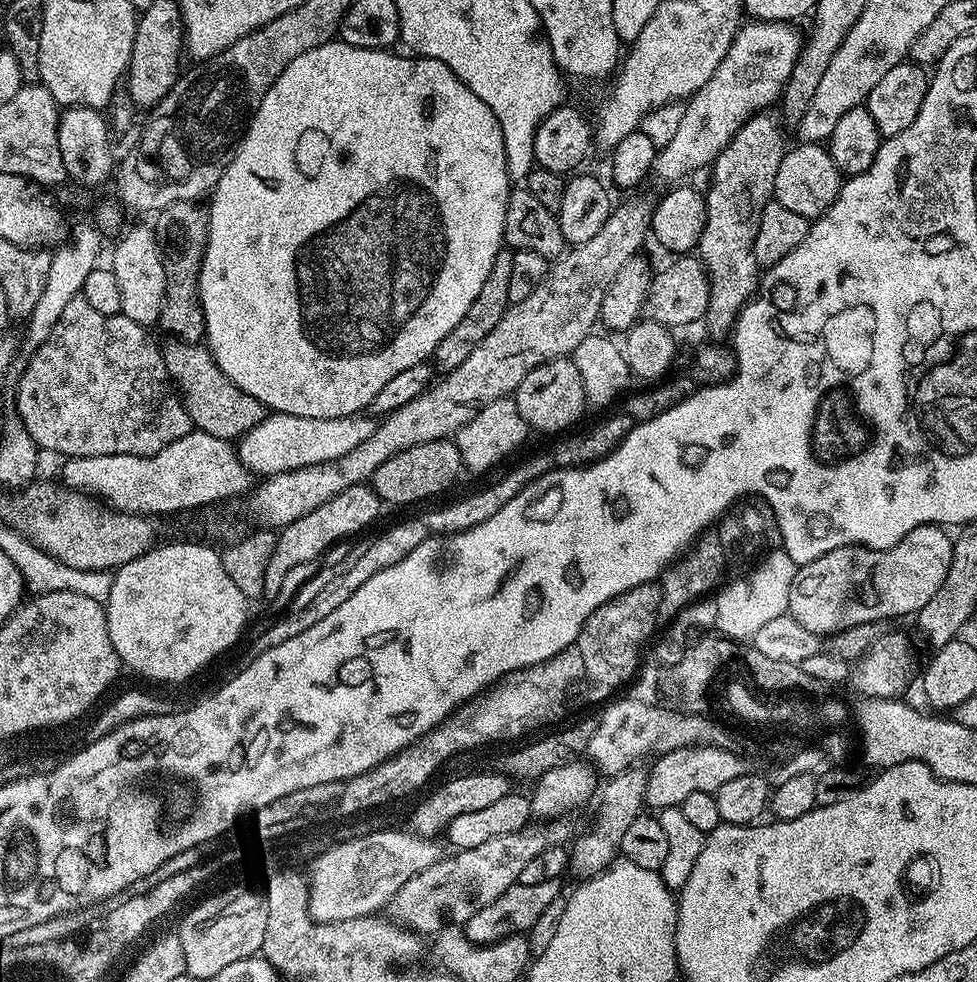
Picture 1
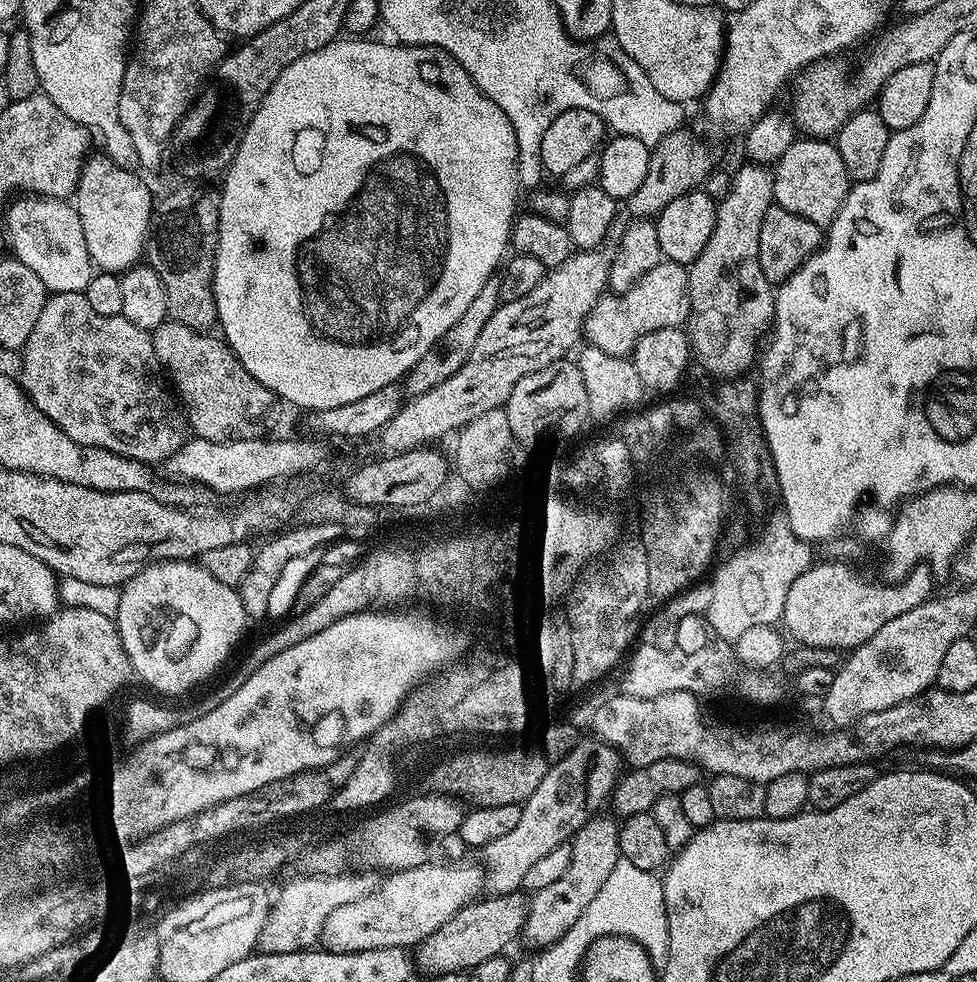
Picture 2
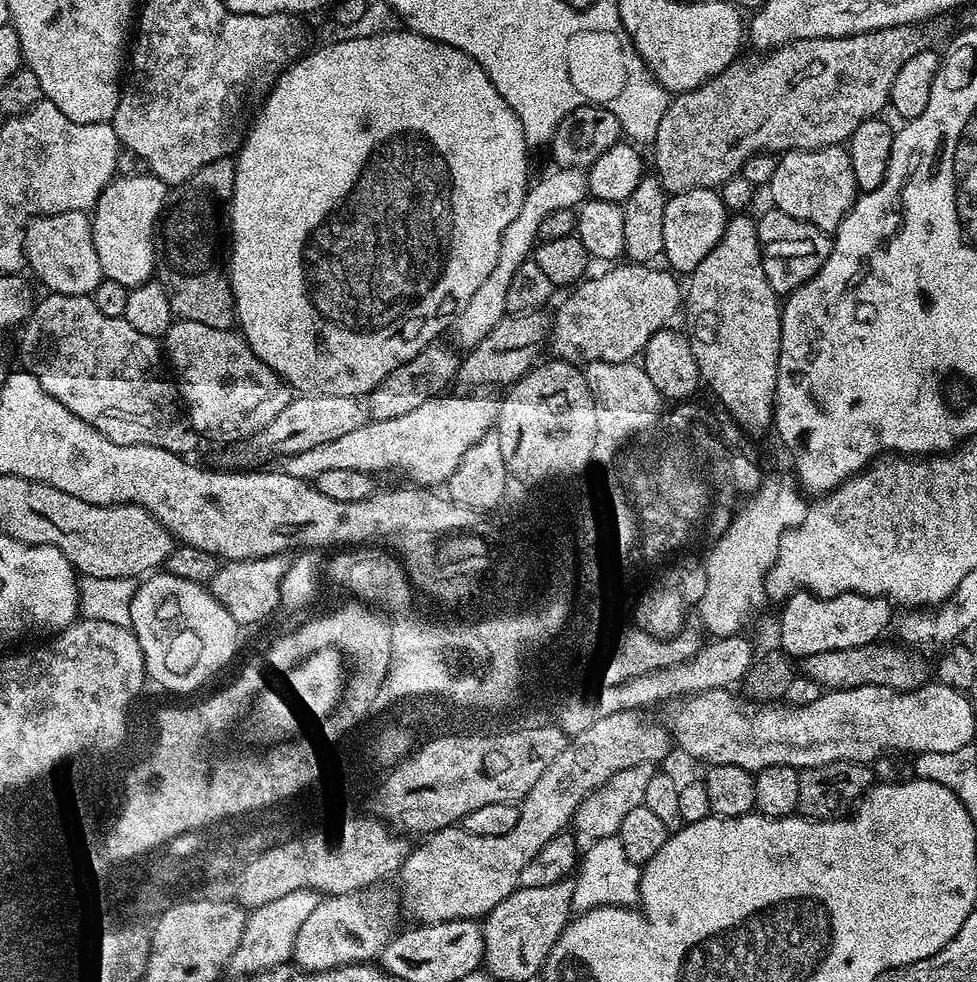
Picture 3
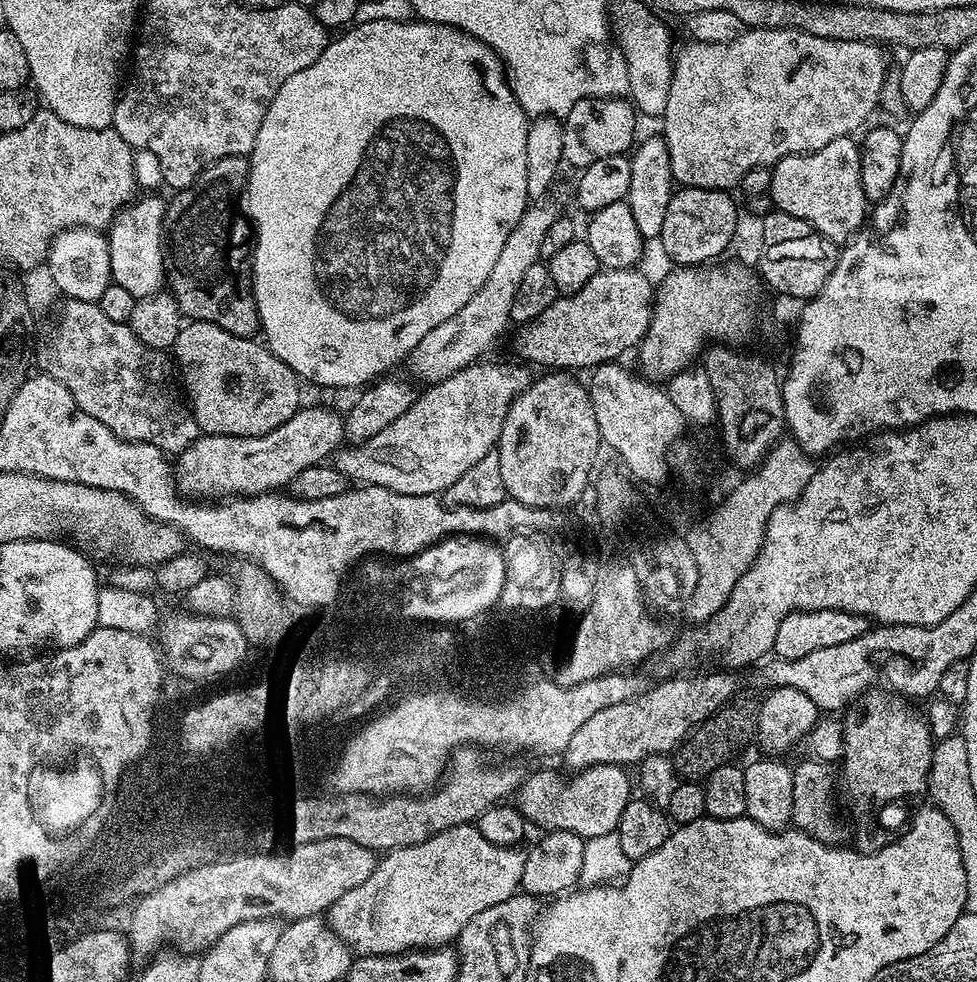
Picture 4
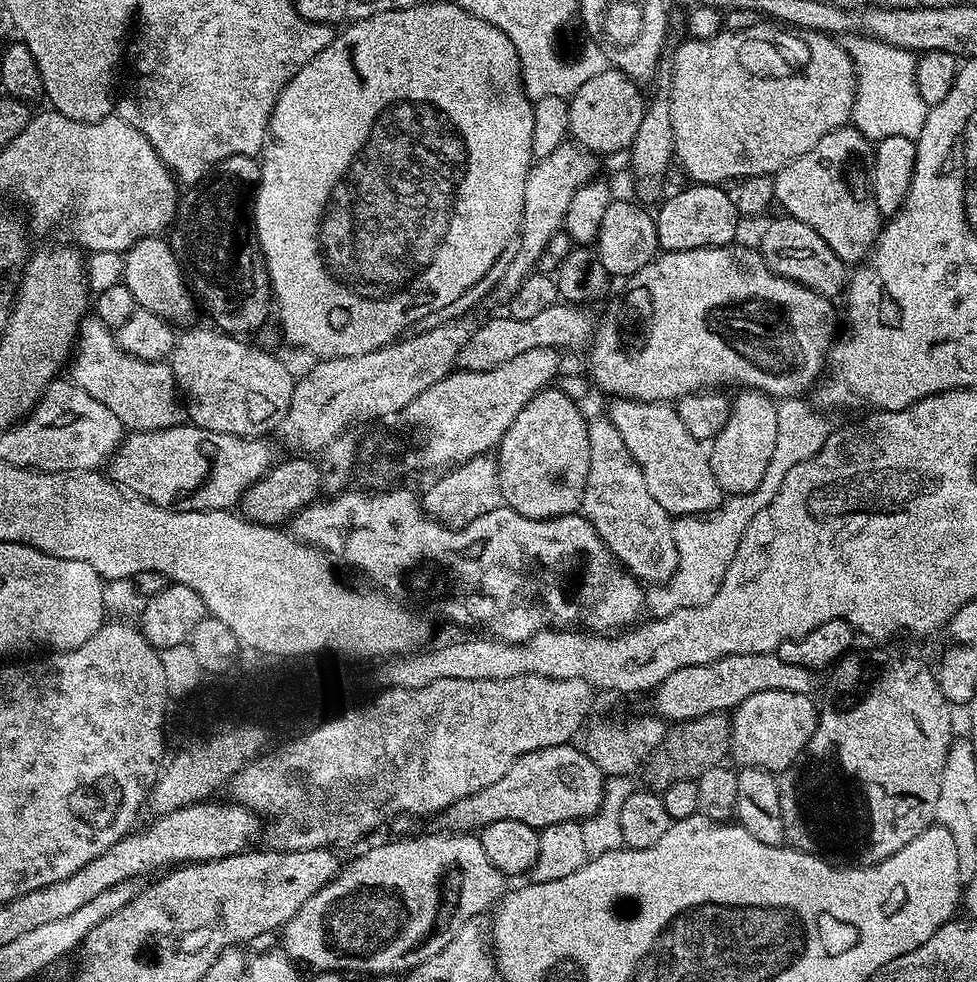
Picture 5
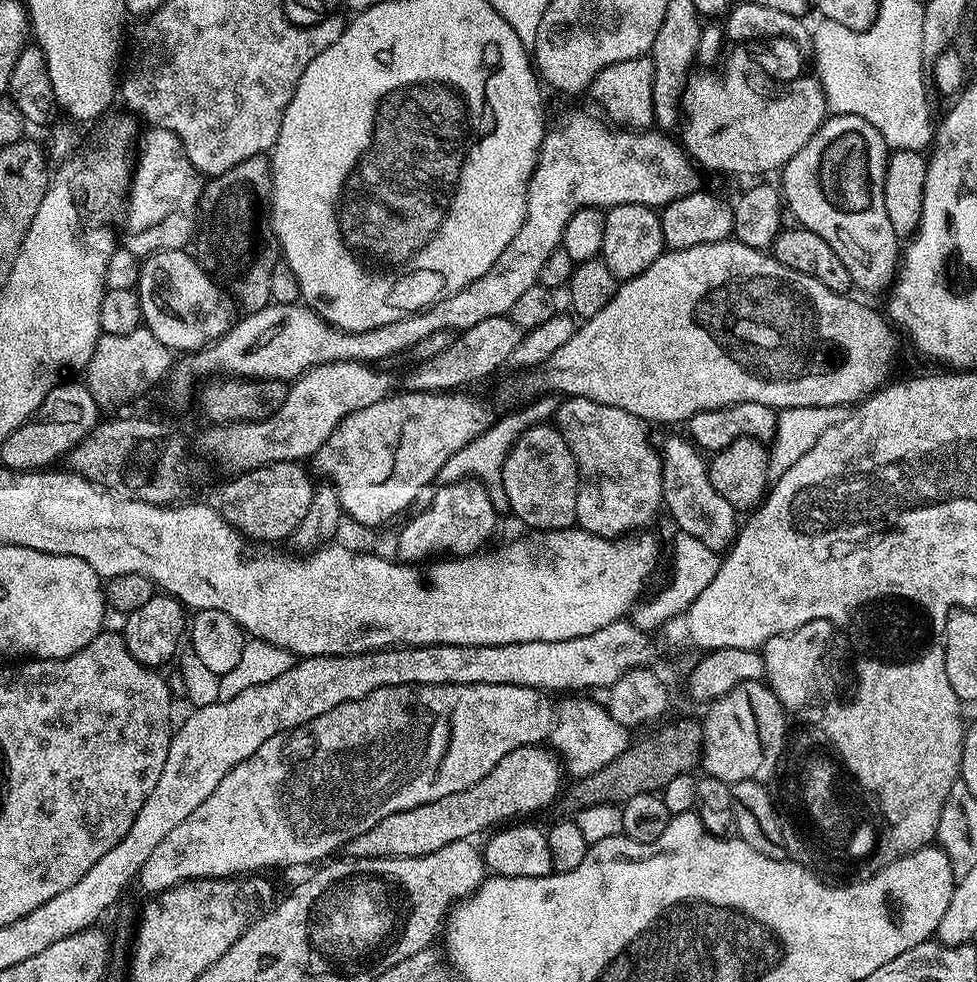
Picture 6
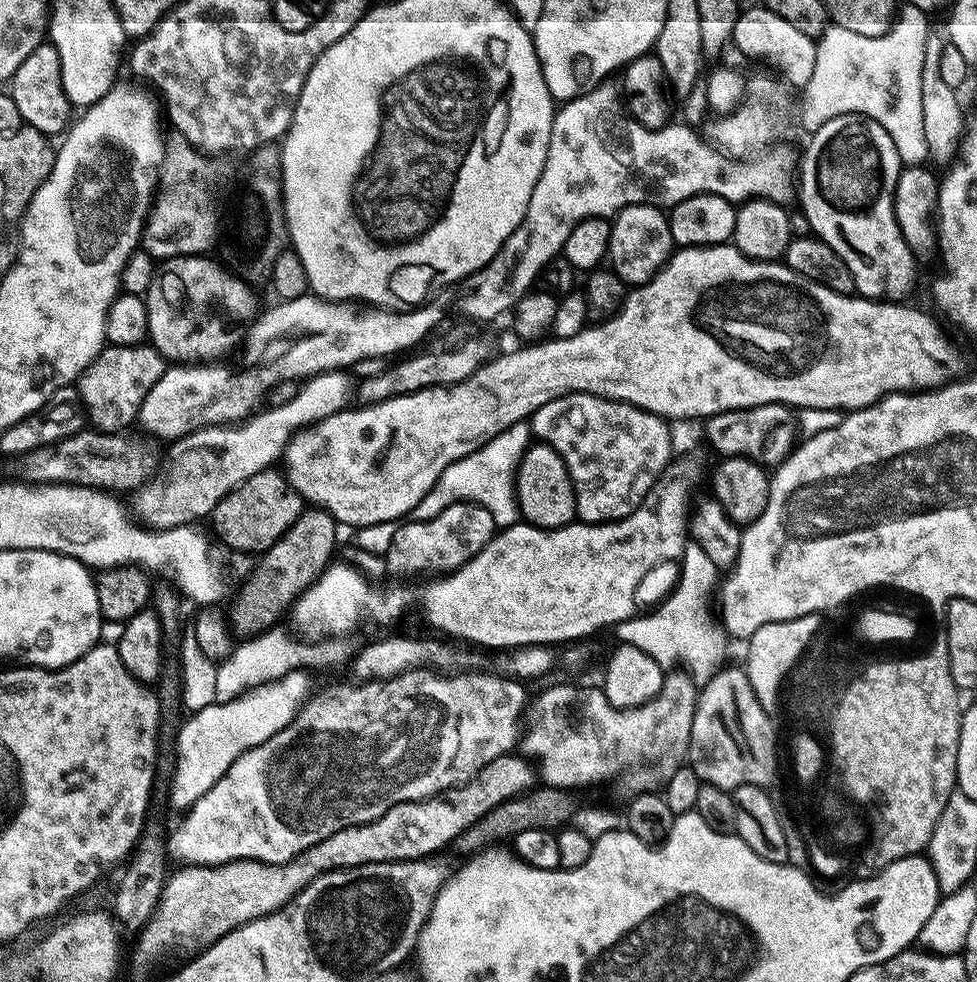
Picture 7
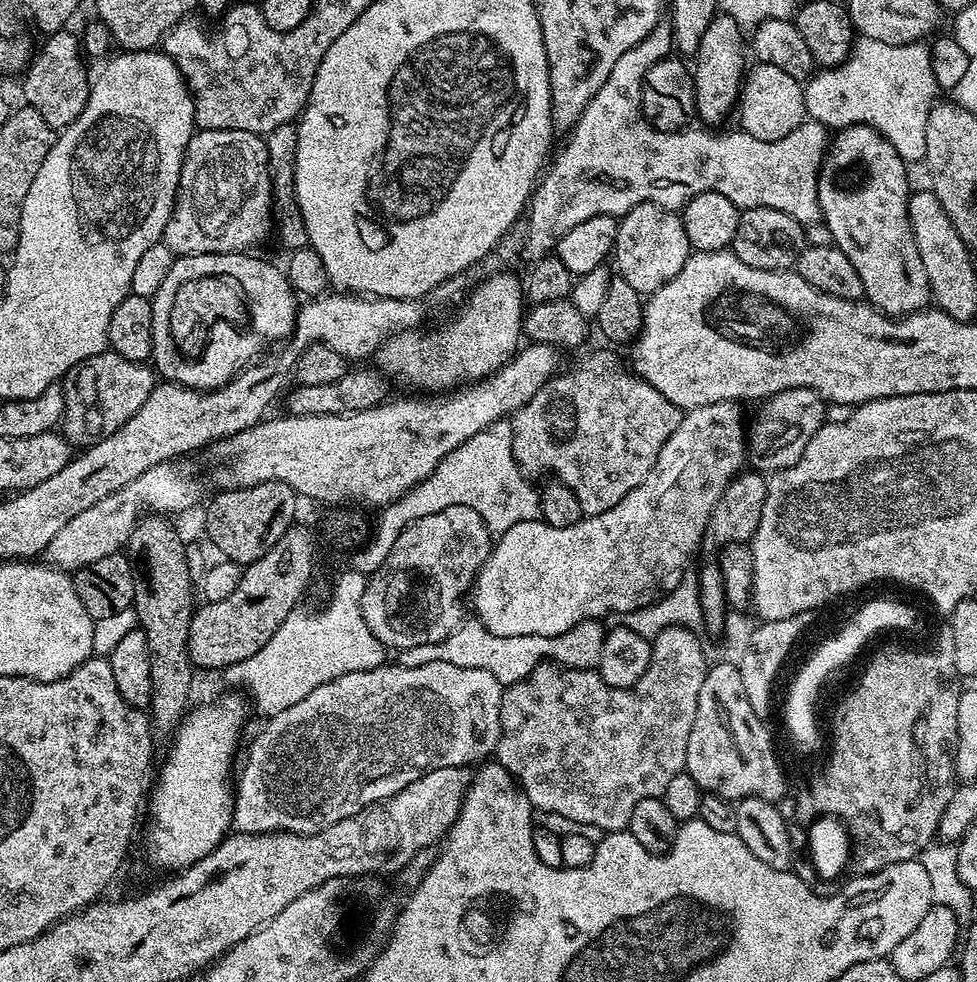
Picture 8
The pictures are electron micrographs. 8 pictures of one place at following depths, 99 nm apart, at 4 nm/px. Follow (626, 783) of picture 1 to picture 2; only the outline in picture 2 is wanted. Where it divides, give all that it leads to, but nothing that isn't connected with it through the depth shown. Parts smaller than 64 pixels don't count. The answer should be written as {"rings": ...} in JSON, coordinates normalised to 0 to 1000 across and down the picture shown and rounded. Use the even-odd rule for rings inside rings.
{"rings":[[[611,829],[605,831],[585,852],[585,869],[583,870],[583,882],[571,894],[571,898],[559,902],[559,906],[551,906],[544,909],[540,918],[540,934],[536,940],[534,957],[537,957],[548,967],[562,965],[604,923],[608,910],[616,906],[616,898],[624,892],[624,886],[636,876],[635,870],[635,839],[625,830]]]}

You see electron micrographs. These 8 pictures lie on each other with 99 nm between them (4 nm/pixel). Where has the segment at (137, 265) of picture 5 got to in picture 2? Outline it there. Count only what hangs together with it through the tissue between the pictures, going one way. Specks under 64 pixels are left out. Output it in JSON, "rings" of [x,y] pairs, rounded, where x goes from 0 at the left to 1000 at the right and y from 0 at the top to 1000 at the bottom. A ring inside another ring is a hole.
{"rings":[[[108,157],[101,158],[91,158],[86,164],[76,211],[84,222],[84,238],[88,238],[88,255],[92,255],[95,270],[104,277],[126,279],[148,260],[158,199],[139,175],[125,173]]]}

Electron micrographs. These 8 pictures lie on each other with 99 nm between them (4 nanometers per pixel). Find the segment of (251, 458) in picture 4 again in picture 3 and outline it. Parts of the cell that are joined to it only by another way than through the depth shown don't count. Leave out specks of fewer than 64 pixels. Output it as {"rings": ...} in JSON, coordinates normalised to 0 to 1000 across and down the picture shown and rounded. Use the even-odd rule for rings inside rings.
{"rings":[[[322,401],[304,402],[260,445],[260,453],[266,460],[279,460],[284,466],[309,462],[309,458],[321,458],[342,446],[351,446],[358,438],[366,438],[375,430],[375,415],[363,403],[325,403]]]}

